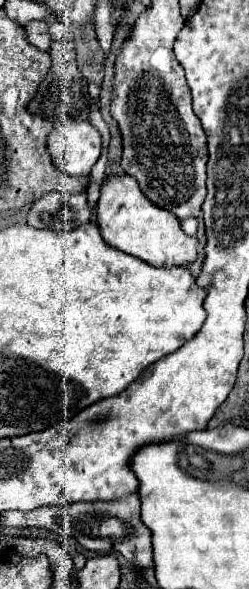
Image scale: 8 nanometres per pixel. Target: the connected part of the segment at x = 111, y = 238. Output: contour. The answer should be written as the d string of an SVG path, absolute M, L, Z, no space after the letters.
M110 176L104 180L100 188L98 226L102 238L110 246L152 266L188 266L198 256L198 240L184 234L184 230L180 228L180 220L172 212L152 204L142 194L138 182L132 176Z

